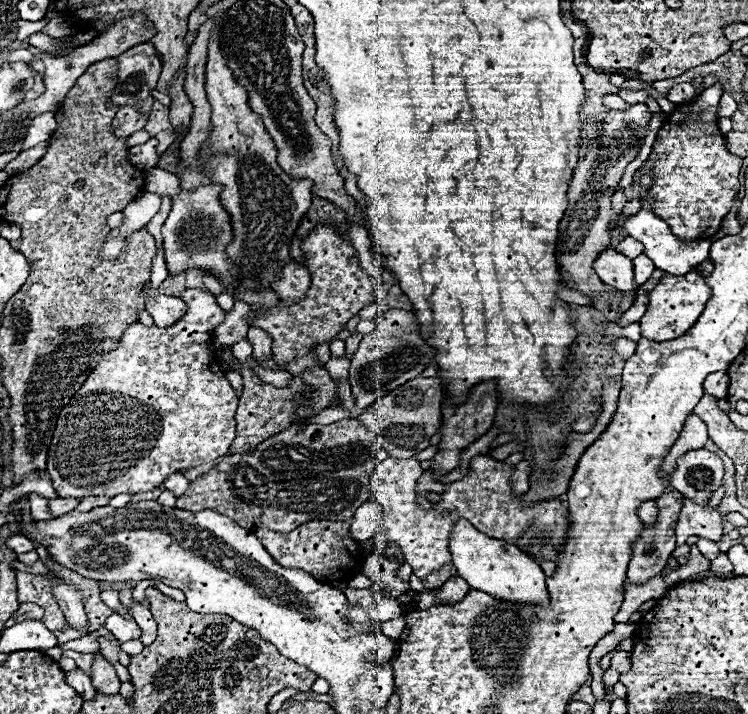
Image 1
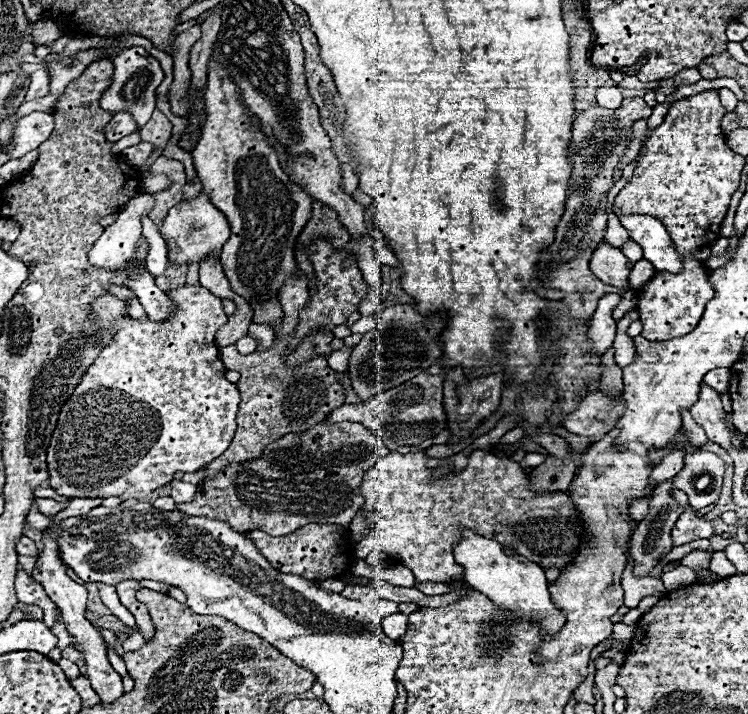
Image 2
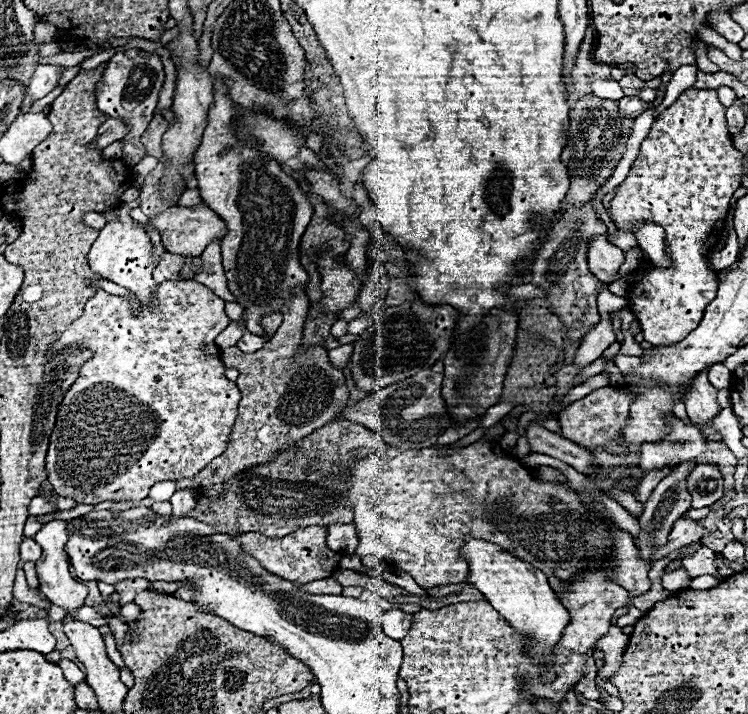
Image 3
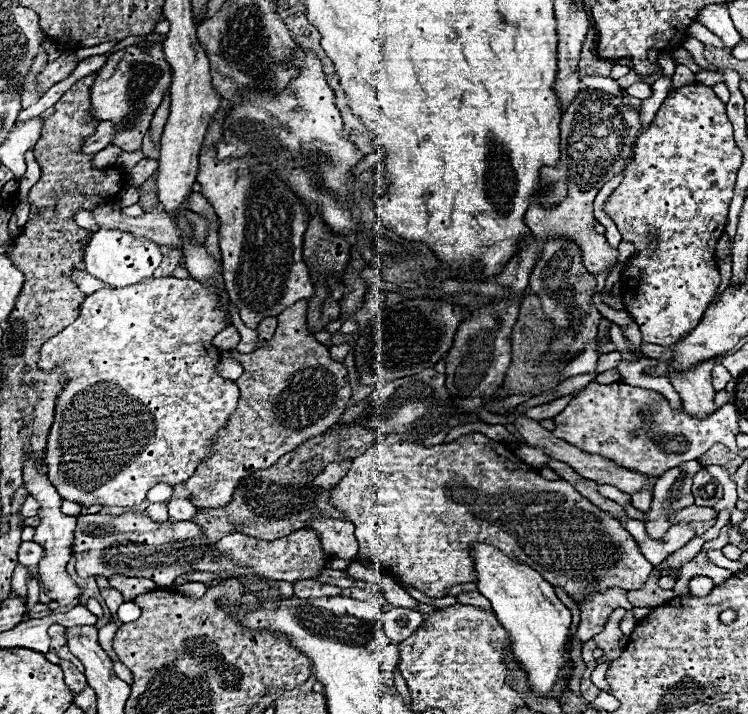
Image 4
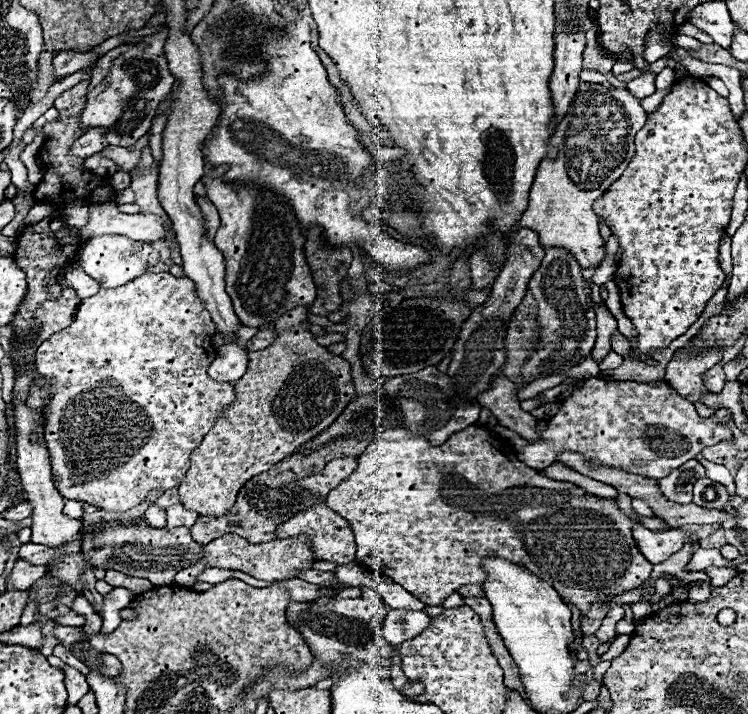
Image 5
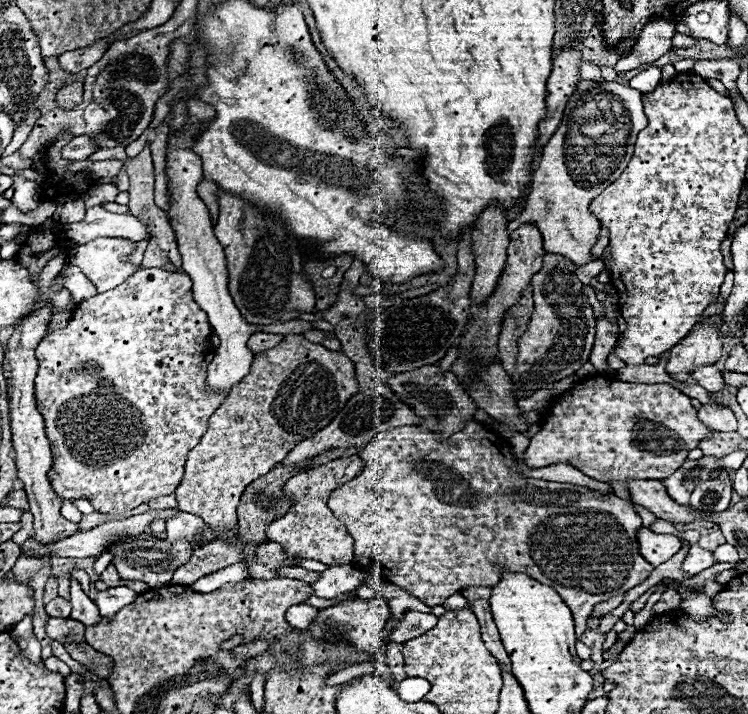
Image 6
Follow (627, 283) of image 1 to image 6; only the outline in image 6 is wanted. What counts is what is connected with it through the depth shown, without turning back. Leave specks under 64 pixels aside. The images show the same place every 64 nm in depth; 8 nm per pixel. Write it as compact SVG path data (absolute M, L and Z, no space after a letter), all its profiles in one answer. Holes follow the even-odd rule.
M580 80L556 134L542 150L542 160L532 174L526 208L508 224L508 232L524 222L534 222L542 232L546 252L556 252L576 266L592 262L590 250L600 234L600 222L588 210L590 200L624 172L634 154L634 140L644 128L642 92L628 84Z

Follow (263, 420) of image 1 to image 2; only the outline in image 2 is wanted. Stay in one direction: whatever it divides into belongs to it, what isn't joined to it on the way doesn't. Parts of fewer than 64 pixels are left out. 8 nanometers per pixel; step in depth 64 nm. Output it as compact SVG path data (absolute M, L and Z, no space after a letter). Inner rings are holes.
M302 274L288 278L284 288L280 290L284 322L282 322L280 334L276 336L272 348L268 348L264 352L252 352L246 356L242 356L234 346L220 348L220 358L222 358L224 366L228 370L240 372L240 380L236 386L242 394L242 402L240 402L240 410L238 410L238 418L236 418L236 422L238 422L236 434L234 434L228 450L204 468L204 480L216 478L214 474L224 472L224 468L228 468L228 464L232 464L232 462L248 462L248 460L260 458L264 454L266 444L270 444L272 440L280 440L280 436L286 436L288 432L292 432L292 434L306 432L308 428L322 424L326 420L328 412L332 412L332 408L340 408L340 404L344 404L346 394L344 394L344 388L340 382L340 374L334 372L332 368L328 368L324 356L316 354L296 368L288 368L282 360L286 356L284 352L288 350L288 338L298 326L298 312L302 308L306 308L308 298L310 298L308 278Z

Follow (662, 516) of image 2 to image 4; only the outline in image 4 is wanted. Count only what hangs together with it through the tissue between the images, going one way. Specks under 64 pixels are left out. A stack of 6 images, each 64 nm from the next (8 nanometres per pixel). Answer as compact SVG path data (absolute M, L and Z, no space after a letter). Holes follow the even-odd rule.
M690 460L668 470L664 476L656 480L652 508L646 514L646 532L652 538L662 538L670 528L670 522L662 520L662 516L668 516L692 504L692 492L690 492L692 482L688 482L688 478L692 478L700 470L702 470L700 462Z

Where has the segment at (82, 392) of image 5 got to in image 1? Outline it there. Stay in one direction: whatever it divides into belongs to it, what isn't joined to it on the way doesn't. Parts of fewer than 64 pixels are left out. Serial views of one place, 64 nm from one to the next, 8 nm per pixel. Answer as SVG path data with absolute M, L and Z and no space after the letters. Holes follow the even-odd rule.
M186 288L180 296L180 300L186 302L186 314L172 326L168 328L158 328L158 326L144 326L144 324L130 324L130 328L126 328L118 348L110 350L104 354L104 358L98 362L98 368L94 368L86 382L82 384L82 388L76 392L76 396L64 406L58 422L56 422L56 430L52 434L52 444L48 450L48 474L52 478L52 486L56 490L58 496L72 496L72 498L84 498L84 496L116 496L116 494L138 494L138 492L148 492L158 488L170 474L178 472L178 470L190 470L196 466L202 466L210 460L216 460L220 456L224 456L234 440L234 432L236 432L236 406L238 406L238 396L236 390L230 386L230 382L226 380L220 362L214 360L214 352L212 352L212 332L218 324L224 322L226 312L216 304L216 296L210 292L204 292L200 288Z

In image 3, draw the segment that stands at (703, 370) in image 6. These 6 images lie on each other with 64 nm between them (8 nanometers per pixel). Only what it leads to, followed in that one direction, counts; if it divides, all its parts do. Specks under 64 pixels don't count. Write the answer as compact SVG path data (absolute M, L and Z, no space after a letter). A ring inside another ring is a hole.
M714 364L708 371L709 382L716 388L728 388L732 380L732 372L724 364Z

